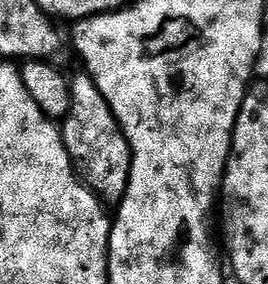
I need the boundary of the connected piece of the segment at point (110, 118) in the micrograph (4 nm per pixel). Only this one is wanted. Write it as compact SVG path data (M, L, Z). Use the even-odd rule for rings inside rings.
M80 71L77 77L71 78L72 82L72 106L67 117L62 121L62 132L64 134L64 146L70 156L72 164L80 178L105 206L119 206L121 199L126 195L126 187L130 183L130 171L132 170L132 149L128 146L128 140L120 125L116 122L114 111L110 111L110 103L98 91L94 79L87 72Z

